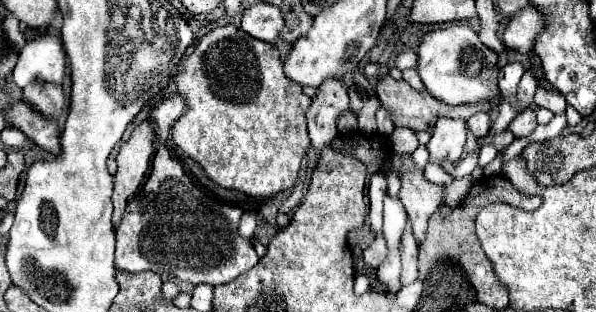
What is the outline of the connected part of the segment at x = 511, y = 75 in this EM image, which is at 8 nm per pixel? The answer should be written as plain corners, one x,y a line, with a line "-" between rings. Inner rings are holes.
508,63
498,73
498,87
502,95
514,95
516,87
524,75
524,67
520,63

